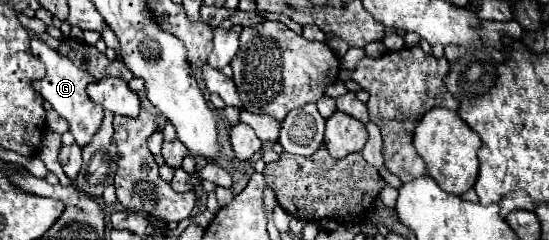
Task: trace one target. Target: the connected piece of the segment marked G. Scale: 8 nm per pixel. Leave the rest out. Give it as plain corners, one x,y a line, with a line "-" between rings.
32,37
30,39
30,51
34,57
38,57
44,65
46,65
46,75
40,81
34,81
34,89
52,105
52,109
64,117
70,123
70,133
74,135
76,143
80,147
88,145
92,135
98,131
100,123
102,123
102,107
94,101
90,101
90,97
86,95
86,85
94,81
94,77
90,77
90,73
78,69
72,61
68,61
68,57
60,55
56,49
48,47
40,37

